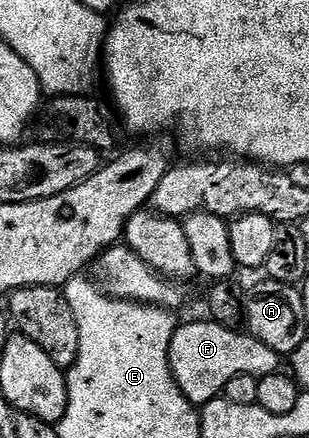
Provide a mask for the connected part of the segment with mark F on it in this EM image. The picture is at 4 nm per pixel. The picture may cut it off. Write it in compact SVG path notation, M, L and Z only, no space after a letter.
M213 321L206 323L185 323L174 332L170 342L170 368L188 401L205 405L219 398L225 392L232 377L251 375L263 379L279 374L283 356L277 355L264 341L242 329L225 327Z

